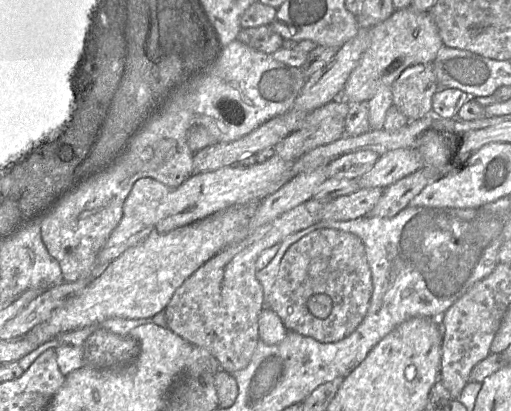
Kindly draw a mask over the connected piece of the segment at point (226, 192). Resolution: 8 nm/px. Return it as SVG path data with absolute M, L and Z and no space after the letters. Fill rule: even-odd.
M274 155L265 162L248 167L236 164L194 173L177 187L168 187L152 178L139 179L125 199L119 224L98 253L99 271L152 232L166 233L229 207L260 203L292 179L292 163Z

